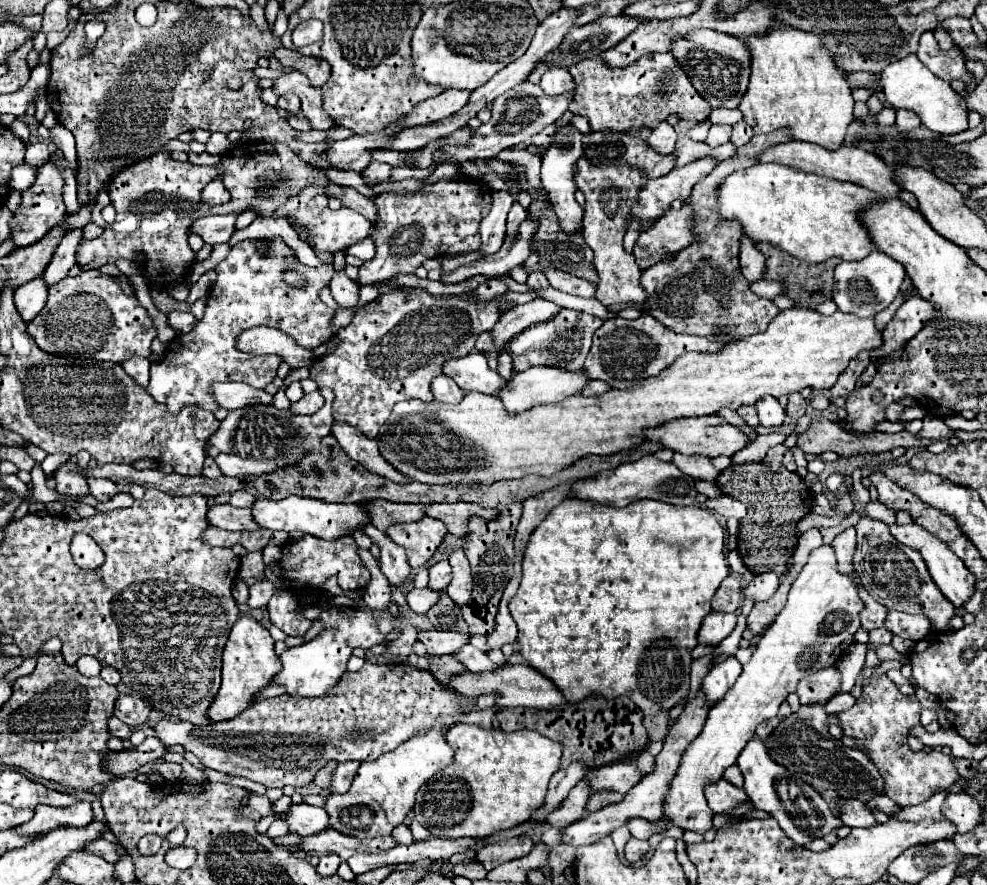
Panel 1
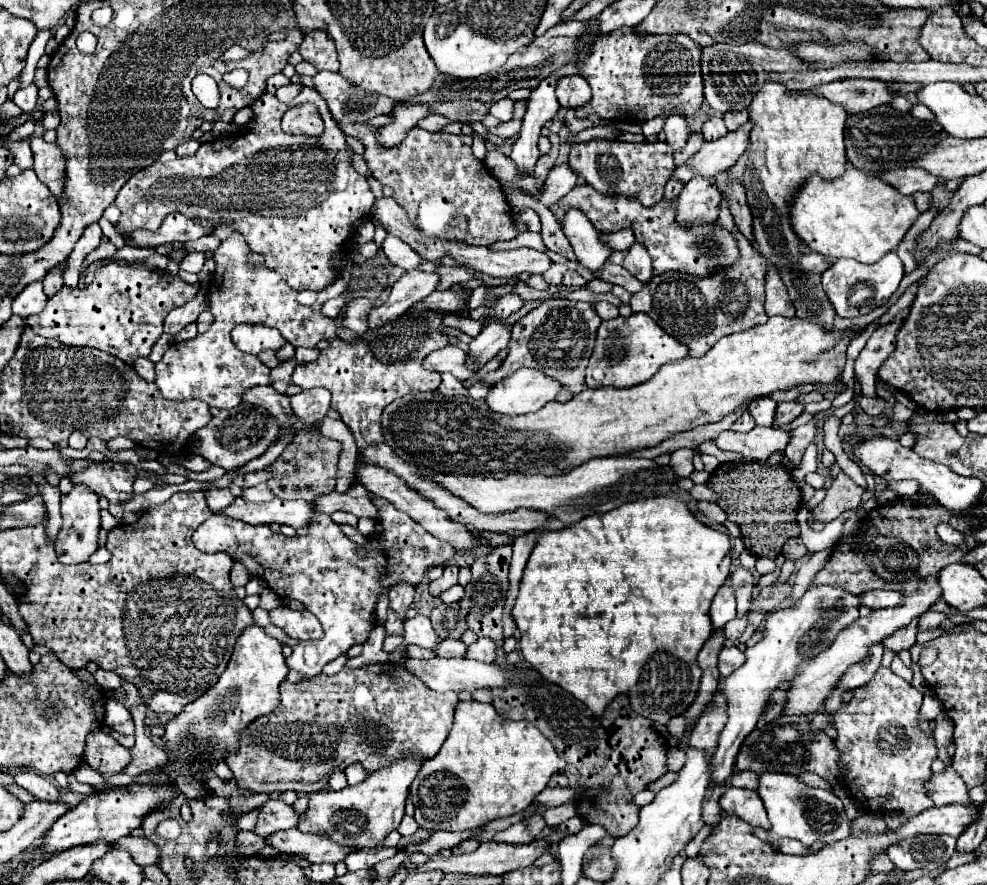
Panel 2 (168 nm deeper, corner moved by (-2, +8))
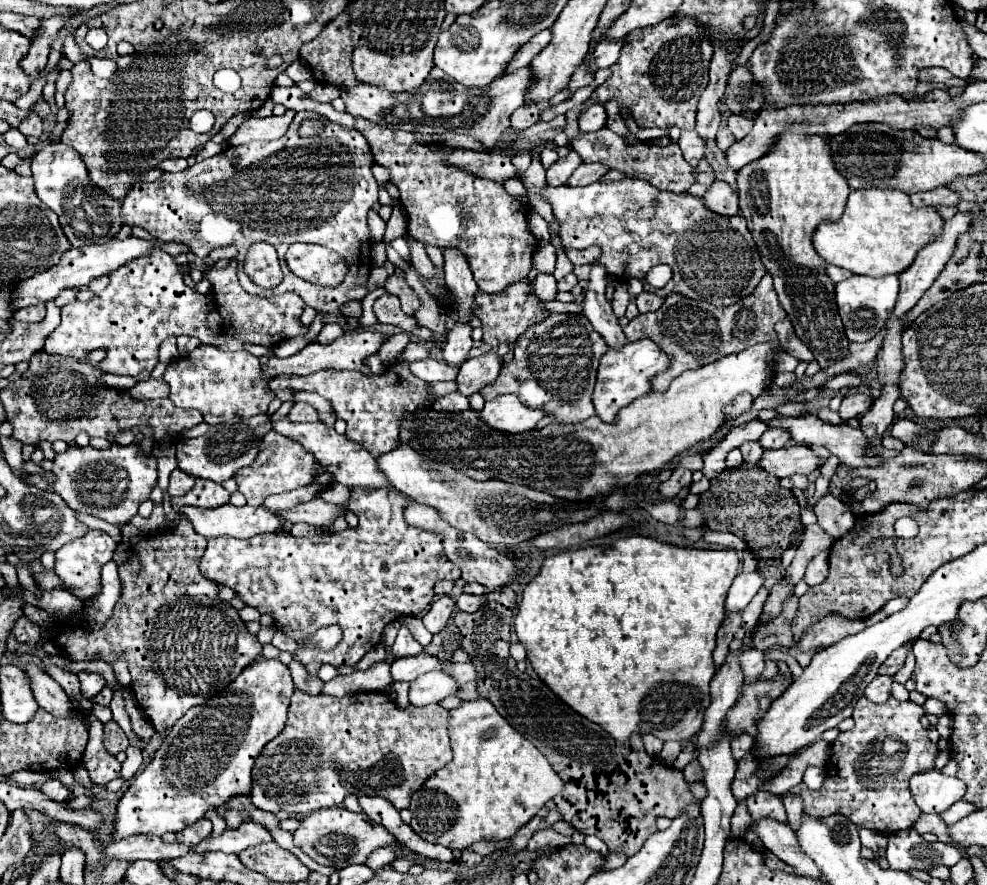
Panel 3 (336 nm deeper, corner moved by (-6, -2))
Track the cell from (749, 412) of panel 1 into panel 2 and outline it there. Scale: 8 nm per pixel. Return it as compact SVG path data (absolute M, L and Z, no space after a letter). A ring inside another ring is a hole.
M744 412L742 418L732 424L732 430L734 430L734 432L750 432L754 426L756 426L756 424L754 424L754 418L750 418L750 414Z

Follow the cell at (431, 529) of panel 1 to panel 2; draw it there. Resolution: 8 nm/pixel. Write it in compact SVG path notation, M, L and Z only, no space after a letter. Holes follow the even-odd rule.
M370 494L370 498L374 498L374 504L378 506L378 518L374 518L376 528L368 538L370 554L366 558L362 558L358 554L358 544L342 534L340 524L332 522L330 516L322 516L322 514L314 516L314 522L310 522L306 536L288 538L284 534L272 534L270 526L250 526L240 520L226 518L222 514L212 514L204 524L200 524L200 528L192 536L198 550L202 550L206 554L208 552L230 554L230 558L234 562L240 562L246 566L246 572L250 578L262 578L266 582L266 586L278 594L278 598L298 600L310 612L314 612L314 616L322 622L324 638L300 642L298 646L294 646L290 658L286 658L288 668L302 672L306 678L318 676L322 672L324 664L332 662L340 654L346 654L350 646L364 644L368 640L370 630L374 628L374 610L376 610L376 602L378 602L380 594L388 594L390 586L396 586L396 582L406 582L406 584L418 586L428 568L444 566L456 554L454 548L450 548L450 544L428 534L420 524L412 522L408 514L396 510L384 498L378 498L374 494Z

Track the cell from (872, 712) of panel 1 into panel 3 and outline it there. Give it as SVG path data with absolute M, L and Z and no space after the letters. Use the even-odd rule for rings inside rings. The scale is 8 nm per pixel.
M890 696L884 704L874 704L868 698L860 698L854 706L854 728L848 732L840 732L840 736L832 742L832 754L826 764L826 782L822 790L810 790L802 782L792 788L792 794L798 794L804 800L804 812L812 816L830 816L830 814L844 814L854 824L866 826L870 830L882 832L886 836L914 828L922 810L916 806L914 798L910 796L910 778L920 772L934 770L934 760L938 756L938 746L928 738L926 728L920 724L924 716L924 706L906 700L900 702Z

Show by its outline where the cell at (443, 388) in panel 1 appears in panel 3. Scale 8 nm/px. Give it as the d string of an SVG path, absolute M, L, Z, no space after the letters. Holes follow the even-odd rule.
M452 392L452 394L446 394L446 396L438 398L432 404L432 408L434 410L444 410L444 412L462 412L462 410L468 410L470 408L470 402L460 392Z

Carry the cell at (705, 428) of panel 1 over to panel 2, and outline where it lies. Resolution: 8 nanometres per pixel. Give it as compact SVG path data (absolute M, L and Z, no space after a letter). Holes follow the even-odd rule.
M756 426L752 432L736 434L732 430L722 432L714 444L720 450L738 452L748 460L766 460L776 452L784 452L790 444L790 434L782 428Z

